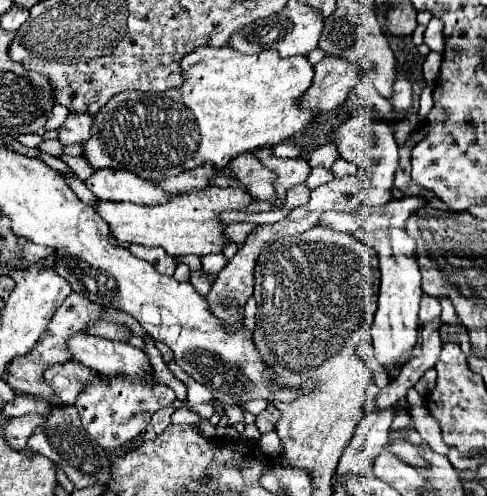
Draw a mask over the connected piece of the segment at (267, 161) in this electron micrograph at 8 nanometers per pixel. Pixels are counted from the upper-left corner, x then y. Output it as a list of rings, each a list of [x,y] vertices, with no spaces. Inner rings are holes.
[[[256,148],[252,152],[270,172],[276,174],[274,180],[274,190],[276,190],[276,200],[272,202],[274,206],[282,206],[286,200],[286,192],[296,186],[304,184],[304,180],[310,174],[310,166],[304,158],[278,158],[272,154],[272,148]]]

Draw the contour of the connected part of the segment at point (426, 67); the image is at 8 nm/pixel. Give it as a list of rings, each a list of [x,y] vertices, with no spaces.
[[[430,52],[430,54],[424,58],[422,74],[424,74],[424,80],[426,80],[428,84],[434,84],[434,82],[436,82],[438,72],[440,72],[440,64],[442,64],[442,52]]]

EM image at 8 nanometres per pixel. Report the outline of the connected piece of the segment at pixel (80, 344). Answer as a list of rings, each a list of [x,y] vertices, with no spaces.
[[[74,334],[66,340],[72,360],[102,374],[150,374],[150,360],[126,342],[106,340],[90,334]]]

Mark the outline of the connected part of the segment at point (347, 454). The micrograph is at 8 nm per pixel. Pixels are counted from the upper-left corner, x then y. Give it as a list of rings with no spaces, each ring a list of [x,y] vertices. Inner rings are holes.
[[[392,408],[363,417],[356,426],[350,444],[346,446],[336,476],[354,472],[354,474],[372,474],[372,464],[376,456],[388,446],[388,426],[392,424]]]

